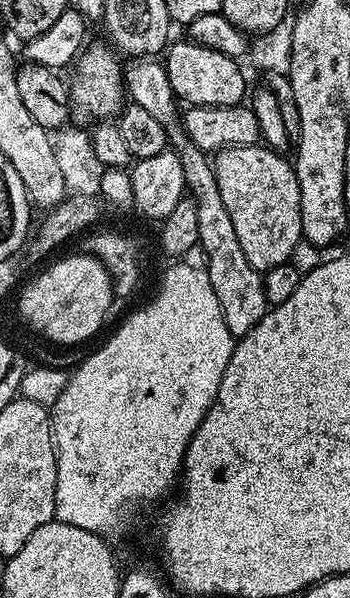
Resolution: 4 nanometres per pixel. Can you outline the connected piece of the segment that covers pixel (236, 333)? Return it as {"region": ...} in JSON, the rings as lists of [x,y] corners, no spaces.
{"region":[[[153,56],[127,60],[124,65],[124,89],[133,104],[144,107],[148,115],[154,116],[166,128],[169,148],[177,153],[184,167],[186,193],[189,200],[196,203],[197,248],[202,249],[206,256],[204,268],[212,283],[212,291],[216,291],[220,311],[224,311],[224,323],[228,323],[228,331],[235,339],[248,335],[248,331],[252,331],[252,327],[260,323],[268,308],[262,286],[262,273],[254,269],[252,263],[248,263],[240,247],[240,239],[236,239],[228,207],[224,207],[224,199],[220,199],[220,191],[216,187],[211,158],[194,146],[192,139],[188,139],[186,128],[180,123],[180,102],[174,96],[172,83],[168,83],[165,64]]]}

